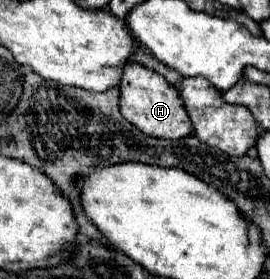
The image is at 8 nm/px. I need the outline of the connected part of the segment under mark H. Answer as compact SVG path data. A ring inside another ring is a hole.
M126 63L122 73L122 83L118 89L120 89L120 99L118 99L120 113L142 133L162 139L182 139L192 133L192 123L182 107L176 87L170 85L160 73L154 73L140 63Z

